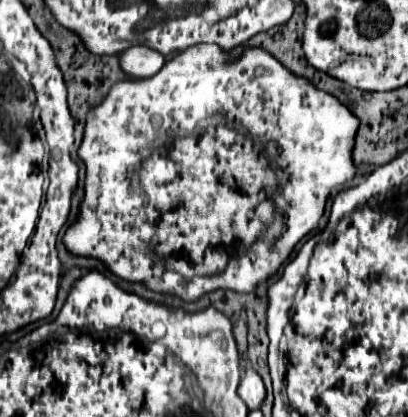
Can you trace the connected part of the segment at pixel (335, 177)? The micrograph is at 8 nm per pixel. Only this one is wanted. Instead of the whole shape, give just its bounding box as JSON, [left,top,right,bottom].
[63,45,359,301]

